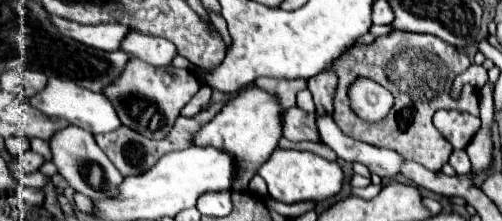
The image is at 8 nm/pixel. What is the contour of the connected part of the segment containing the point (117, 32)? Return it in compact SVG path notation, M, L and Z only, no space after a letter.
M52 16L52 22L56 22L58 30L72 38L78 40L90 48L96 50L106 50L106 52L114 52L120 48L120 42L126 38L128 32L132 32L128 26L124 24L96 24L96 26L84 26L84 24L76 24L70 20L60 20L56 16Z

